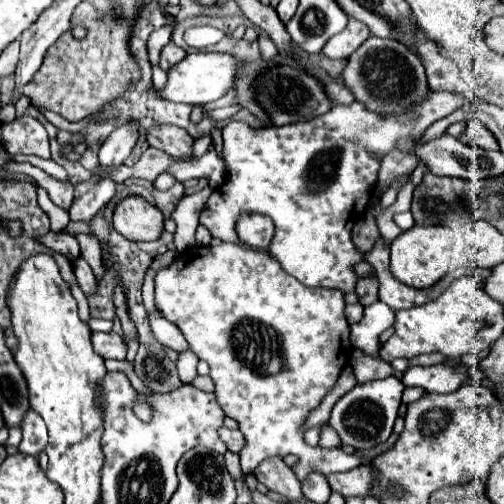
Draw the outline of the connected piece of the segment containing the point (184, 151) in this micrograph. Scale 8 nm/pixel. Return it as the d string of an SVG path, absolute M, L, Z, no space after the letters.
M155 126L149 136L149 144L165 154L169 154L175 160L191 160L193 158L193 142L195 138L189 136L183 128L179 126Z

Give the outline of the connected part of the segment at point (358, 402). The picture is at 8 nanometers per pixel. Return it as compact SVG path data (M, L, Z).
M395 376L385 378L385 380L357 384L351 392L347 392L343 398L339 398L339 402L335 404L335 408L331 412L329 424L333 424L333 428L337 430L343 444L349 444L357 450L373 448L375 444L385 442L391 436L403 390L405 390L405 384Z

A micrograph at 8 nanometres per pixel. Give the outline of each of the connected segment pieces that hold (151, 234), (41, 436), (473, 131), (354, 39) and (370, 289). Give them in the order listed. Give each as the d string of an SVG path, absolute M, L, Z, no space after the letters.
M129 196L117 204L113 224L119 234L133 242L159 240L165 230L165 218L159 208L139 196Z
M29 410L29 414L23 416L21 424L23 424L21 426L23 440L19 444L19 450L23 454L37 456L47 446L47 428L45 428L45 422L41 420L41 416L37 416L35 410Z
M471 120L471 122L467 124L467 130L463 132L461 142L479 146L479 148L483 148L483 150L499 150L499 144L497 144L495 136L493 136L479 120Z
M349 18L347 26L333 38L329 38L329 42L323 48L323 54L329 58L349 58L353 50L357 50L367 38L371 36L367 24Z
M371 274L371 276L363 276L361 280L357 280L355 292L359 294L363 306L369 306L369 304L377 302L377 292L379 292L379 280L377 280L377 276Z

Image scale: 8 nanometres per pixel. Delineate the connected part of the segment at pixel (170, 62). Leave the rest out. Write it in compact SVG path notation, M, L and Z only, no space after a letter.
M169 42L169 44L163 48L163 52L161 52L161 68L163 68L165 72L169 72L169 70L171 70L175 64L179 64L185 56L187 56L185 50L181 50L179 46L175 46L173 42Z

